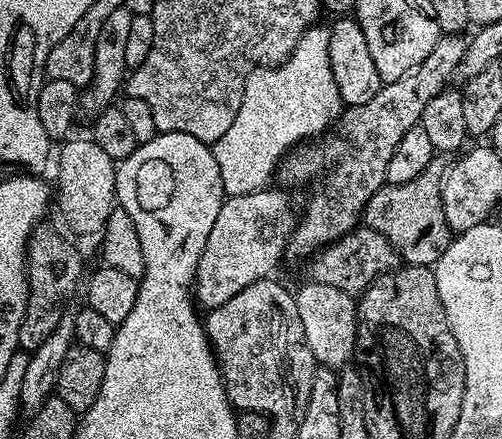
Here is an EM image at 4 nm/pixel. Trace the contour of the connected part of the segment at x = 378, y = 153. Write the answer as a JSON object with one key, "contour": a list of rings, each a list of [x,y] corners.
{"contour":[[[459,34],[443,35],[438,44],[434,44],[434,52],[430,52],[418,68],[410,68],[406,76],[383,83],[378,96],[374,96],[370,104],[347,107],[331,129],[315,140],[292,147],[285,154],[278,167],[278,178],[285,182],[285,187],[316,182],[304,206],[304,214],[302,210],[292,232],[287,249],[289,255],[307,259],[317,250],[357,229],[358,219],[363,215],[370,196],[387,183],[386,168],[394,148],[398,148],[399,141],[410,132],[410,128],[420,125],[426,104],[430,104],[430,100],[453,81],[465,45],[465,39]]]}

